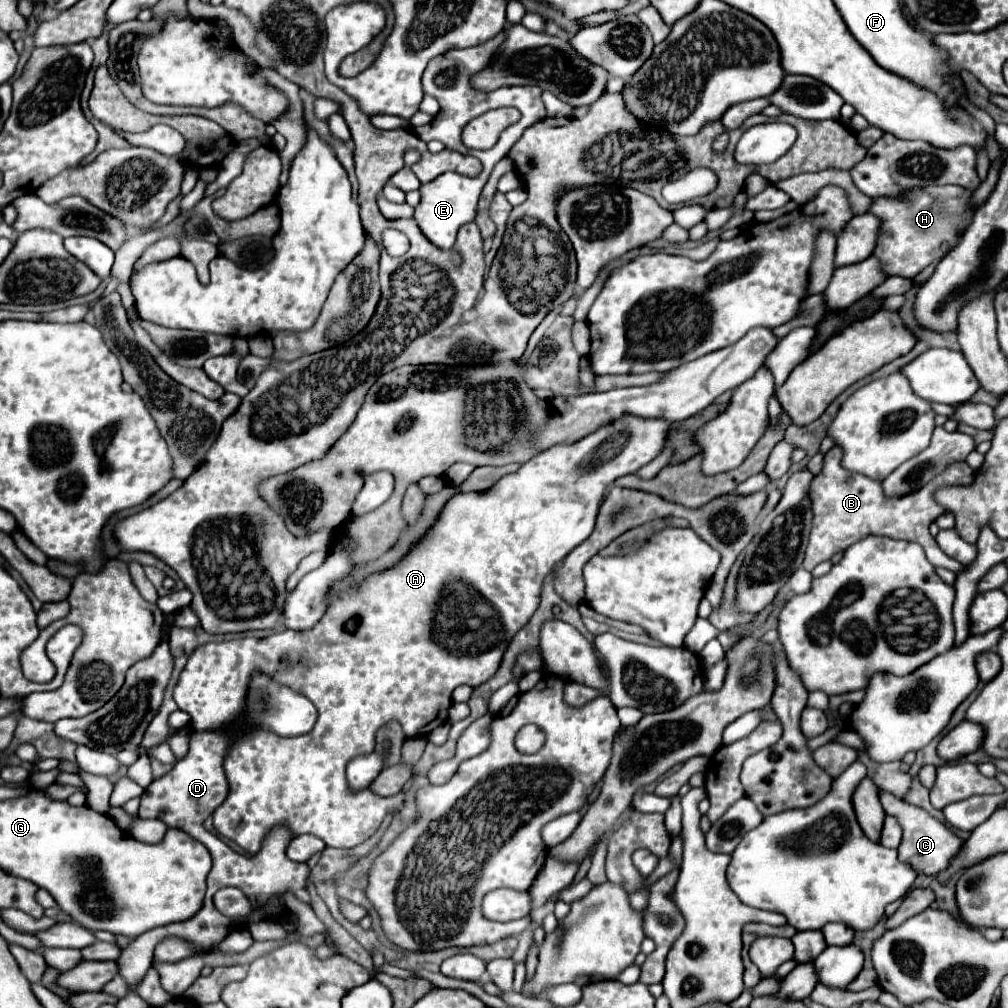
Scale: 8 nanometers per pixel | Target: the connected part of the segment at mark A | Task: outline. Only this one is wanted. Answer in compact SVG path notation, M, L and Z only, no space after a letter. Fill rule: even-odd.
M625 414L621 418L615 418L615 422L607 422L603 426L599 426L599 430L583 436L583 440L579 442L573 442L573 444L557 444L557 446L551 446L551 450L543 450L541 454L537 454L535 458L531 458L527 464L523 464L517 472L513 474L507 474L503 476L491 490L487 492L461 492L457 496L453 496L445 510L441 512L437 524L429 530L429 534L407 554L407 558L397 564L395 568L391 570L385 570L381 574L373 574L369 576L361 588L357 590L359 594L343 594L343 596L337 596L337 592L331 592L331 606L327 610L327 614L319 620L319 624L311 630L303 630L303 632L295 632L295 630L285 630L285 632L279 632L279 634L271 634L266 636L263 632L266 630L255 630L246 631L242 633L224 634L223 639L218 638L218 641L209 642L209 644L203 644L195 650L195 654L191 654L185 670L181 672L179 676L179 682L175 686L175 692L173 692L173 698L179 706L179 710L187 712L191 718L193 718L193 730L217 730L217 728L223 728L227 724L231 724L233 720L237 720L237 716L243 712L243 702L245 702L245 694L247 694L247 686L249 686L249 678L251 674L255 672L265 672L269 676L273 676L277 682L283 682L287 684L289 688L297 690L299 694L305 694L313 704L315 708L319 710L319 718L313 726L313 730L309 734L303 734L299 738L281 738L277 734L271 734L269 730L255 730L255 732L249 732L245 736L241 736L237 740L237 744L229 750L227 758L225 758L225 774L227 774L227 780L229 780L229 796L227 800L213 812L213 826L219 834L223 834L225 838L237 842L245 852L249 854L257 854L261 850L261 844L265 840L265 836L269 834L271 828L283 824L291 830L293 836L301 836L301 834L315 834L319 836L327 846L331 848L355 848L357 844L365 842L367 838L371 838L383 818L391 812L391 814L397 814L403 806L405 806L405 796L403 794L395 794L395 796L381 797L368 788L364 791L353 792L347 784L347 778L345 778L345 766L351 758L355 756L361 756L361 754L369 754L373 750L373 744L375 744L375 732L389 720L397 720L407 738L415 738L415 736L427 736L433 728L441 726L445 720L447 720L447 710L451 706L451 692L461 686L461 684L469 684L469 686L479 686L481 682L487 682L499 668L501 664L501 656L507 648L507 644L511 642L511 638L529 622L529 618L533 616L533 612L537 610L539 606L539 590L541 590L541 584L545 580L545 576L553 570L555 562L563 560L575 546L579 546L591 532L593 532L593 526L595 526L595 518L597 518L597 510L599 510L599 502L607 490L607 486L611 482L615 482L619 476L625 476L625 474L633 474L637 472L639 468L643 468L645 464L649 464L653 458L657 458L665 444L667 444L667 432L669 432L669 426L671 422L663 420L663 418L639 418L639 416L631 416L631 414ZM349 618L363 618L357 626L357 630L353 634L349 634L345 630L345 622Z

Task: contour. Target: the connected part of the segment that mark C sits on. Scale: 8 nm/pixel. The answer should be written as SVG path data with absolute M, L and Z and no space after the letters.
M881 792L881 804L889 816L895 816L899 826L903 828L903 840L899 844L899 860L909 864L917 874L939 874L949 866L949 860L959 852L963 840L957 838L949 828L945 828L939 820L929 816L923 808L913 806L901 798L895 798L889 792Z

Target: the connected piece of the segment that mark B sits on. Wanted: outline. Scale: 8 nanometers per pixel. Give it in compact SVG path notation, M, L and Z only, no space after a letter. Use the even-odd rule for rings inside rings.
M833 446L825 454L823 470L811 482L809 494L811 494L811 502L813 502L813 528L811 528L809 546L807 546L805 560L803 560L805 570L811 572L819 562L831 560L833 554L837 554L839 550L847 550L851 544L863 540L869 534L917 542L925 550L925 556L933 566L943 566L943 568L949 568L953 572L961 572L965 568L963 564L955 562L953 558L949 558L947 554L943 554L939 550L935 538L929 534L929 524L935 522L935 518L945 512L933 500L933 492L939 486L969 484L975 478L975 472L969 468L967 462L949 464L947 470L937 474L931 482L927 482L923 488L919 488L913 494L887 496L883 492L883 486L879 480L873 480L873 478L867 478L863 474L855 474L855 472L845 470L841 466L841 458L843 458L843 448Z

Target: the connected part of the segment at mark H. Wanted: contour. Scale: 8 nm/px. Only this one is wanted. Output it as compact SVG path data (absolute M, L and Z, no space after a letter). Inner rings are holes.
M929 186L927 190L919 188L905 196L905 200L875 198L869 212L881 218L881 232L873 256L883 262L883 270L887 270L889 276L915 278L935 260L935 256L943 256L957 246L959 234L963 234L973 218L969 198L971 192L959 186Z

